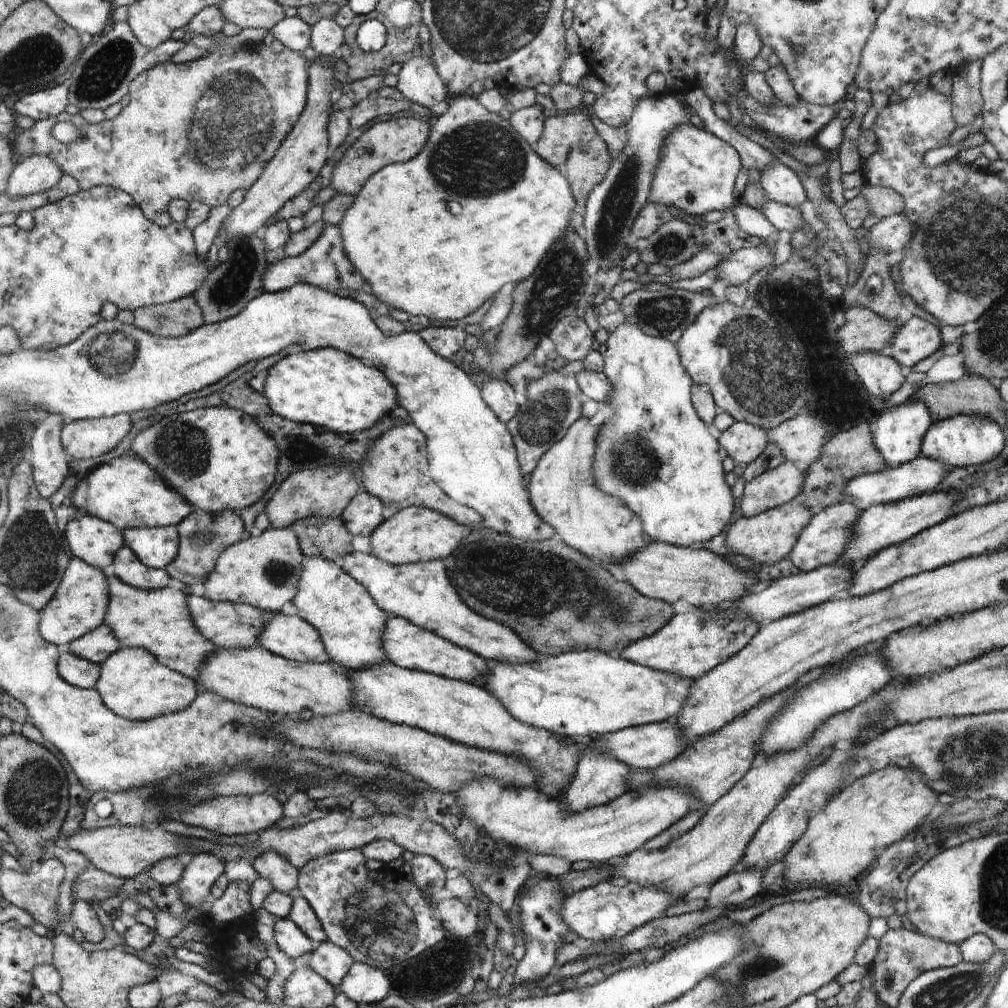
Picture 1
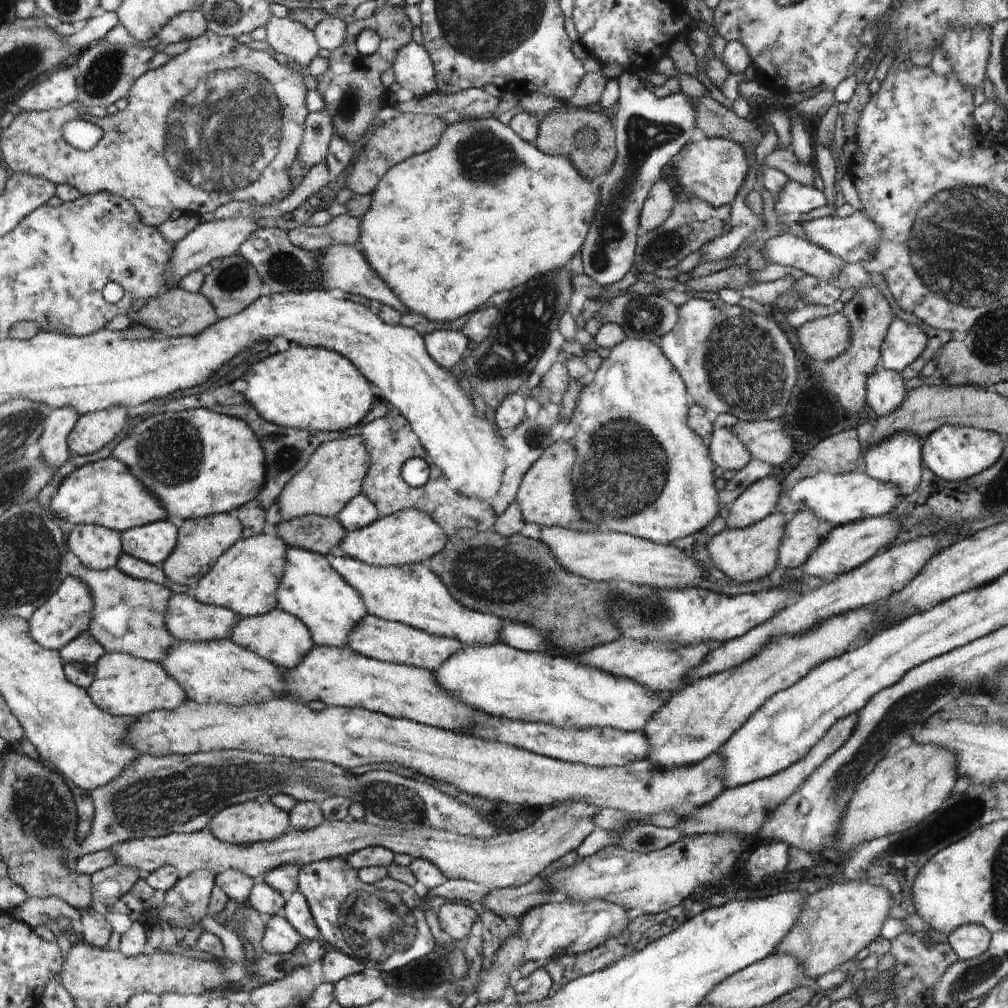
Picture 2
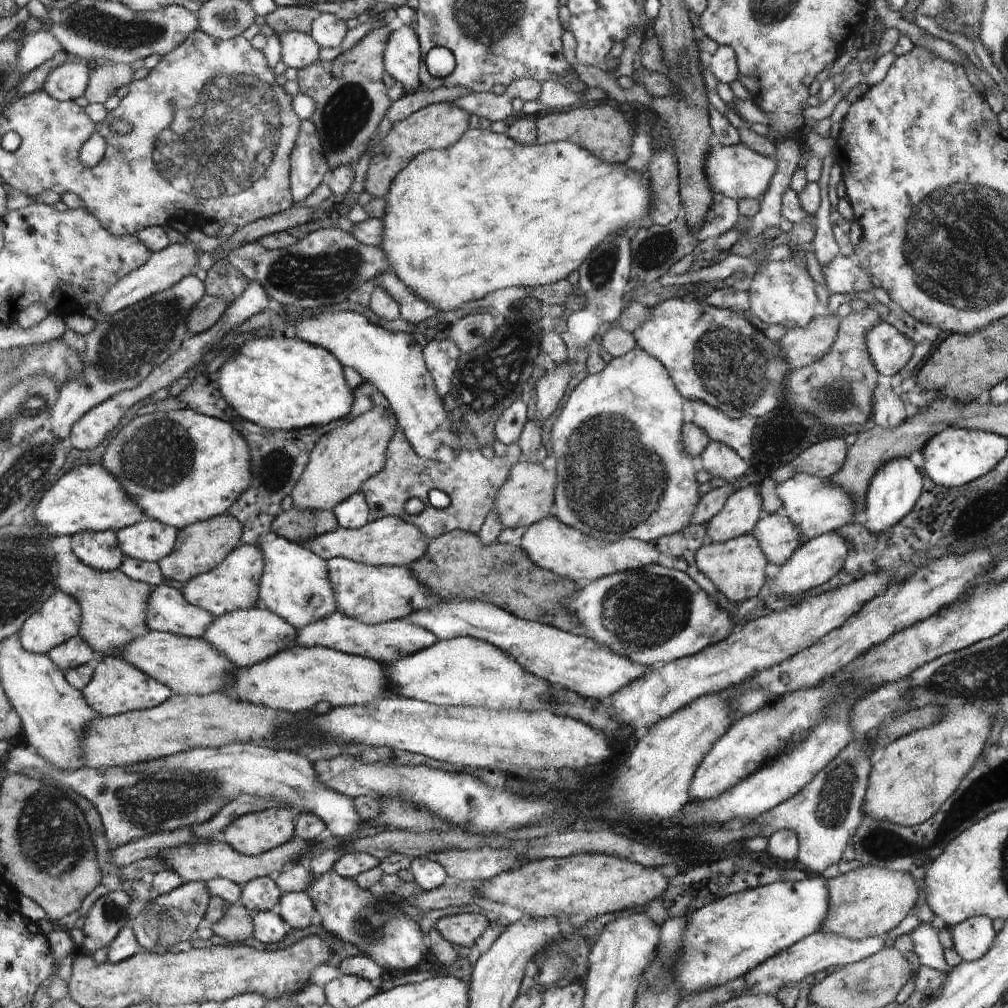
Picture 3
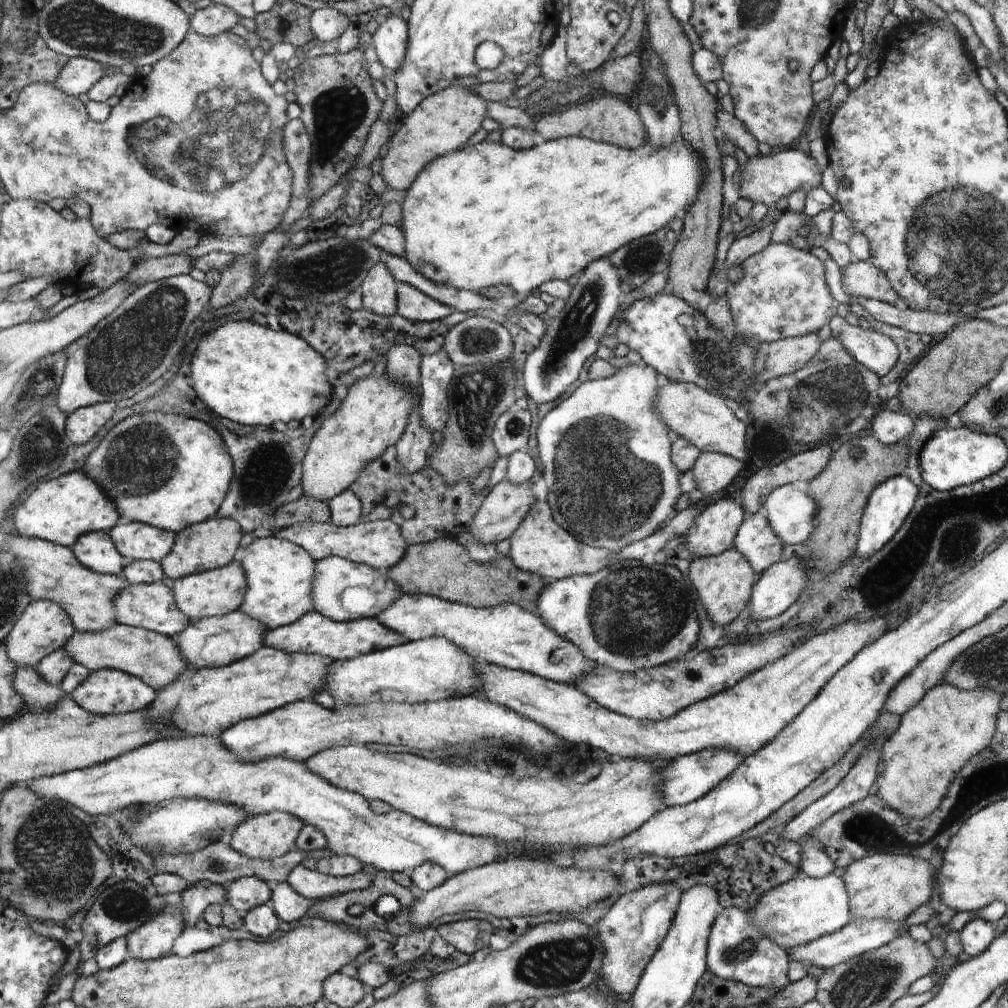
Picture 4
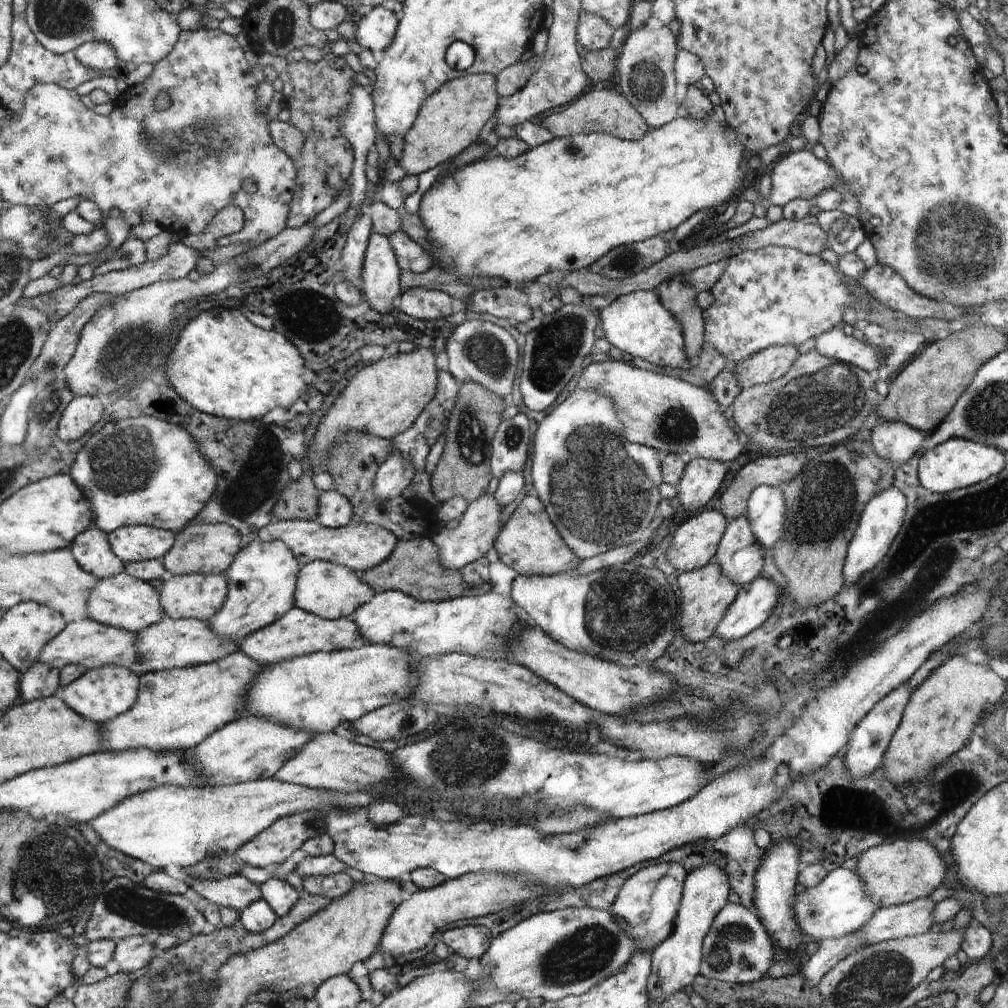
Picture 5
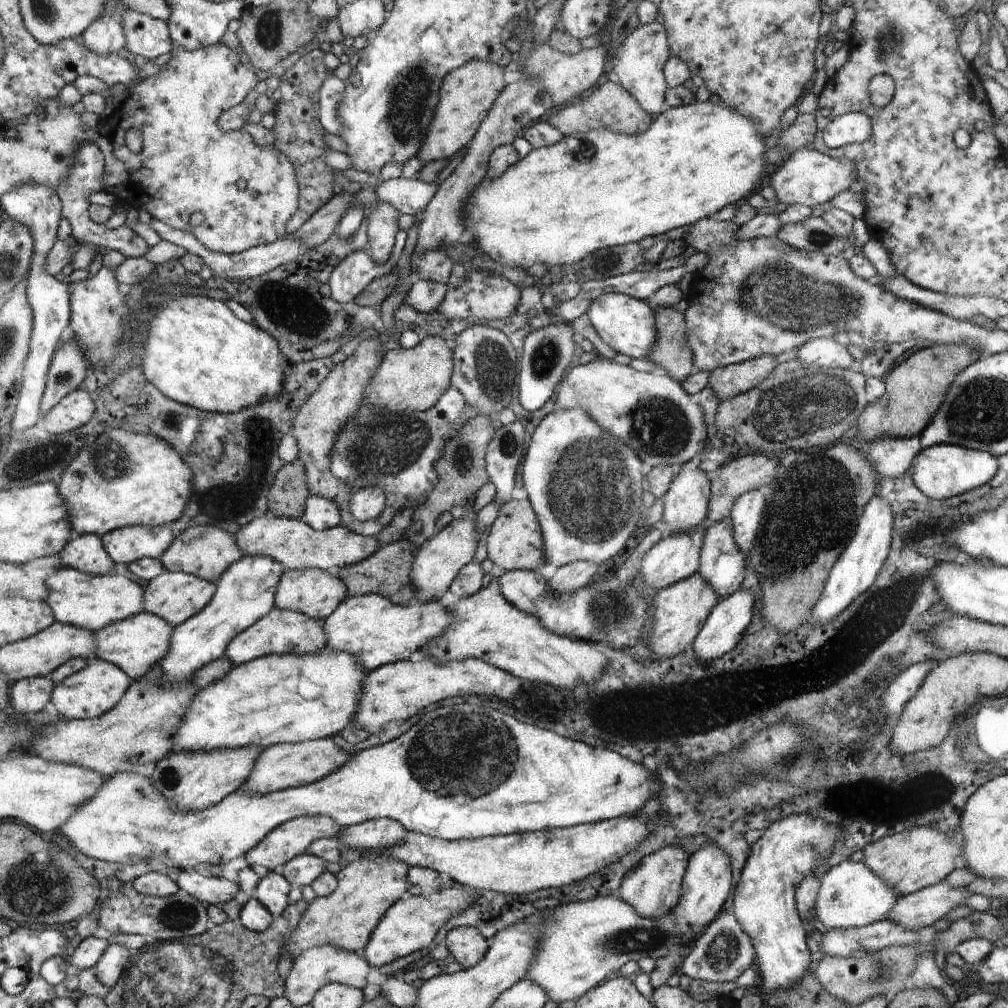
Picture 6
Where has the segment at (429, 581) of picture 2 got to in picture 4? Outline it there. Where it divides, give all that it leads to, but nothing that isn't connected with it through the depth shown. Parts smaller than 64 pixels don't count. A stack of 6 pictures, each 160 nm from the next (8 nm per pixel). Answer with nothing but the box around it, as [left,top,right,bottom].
[312,555,404,622]

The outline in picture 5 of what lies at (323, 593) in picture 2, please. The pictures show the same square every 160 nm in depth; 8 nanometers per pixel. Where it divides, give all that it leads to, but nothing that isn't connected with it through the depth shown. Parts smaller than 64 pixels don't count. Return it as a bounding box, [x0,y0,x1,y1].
[208,539,301,639]

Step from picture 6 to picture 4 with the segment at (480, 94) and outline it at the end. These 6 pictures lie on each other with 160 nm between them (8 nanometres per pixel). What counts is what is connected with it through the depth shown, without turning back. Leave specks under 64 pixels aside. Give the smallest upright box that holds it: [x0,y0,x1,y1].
[376,86,488,190]

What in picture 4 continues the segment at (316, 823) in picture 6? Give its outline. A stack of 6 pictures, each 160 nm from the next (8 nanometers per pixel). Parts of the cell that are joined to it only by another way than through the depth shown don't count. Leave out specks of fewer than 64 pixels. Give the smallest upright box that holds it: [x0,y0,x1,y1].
[227,811,305,859]

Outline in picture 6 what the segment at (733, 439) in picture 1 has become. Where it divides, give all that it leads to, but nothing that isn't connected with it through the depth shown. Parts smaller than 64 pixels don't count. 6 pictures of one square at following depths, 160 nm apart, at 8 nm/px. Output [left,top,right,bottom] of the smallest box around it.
[662,467,711,535]

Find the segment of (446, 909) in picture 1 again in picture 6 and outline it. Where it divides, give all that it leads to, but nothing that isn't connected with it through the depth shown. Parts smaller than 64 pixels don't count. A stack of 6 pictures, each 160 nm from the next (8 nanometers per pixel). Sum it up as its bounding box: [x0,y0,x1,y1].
[442,927,489,969]

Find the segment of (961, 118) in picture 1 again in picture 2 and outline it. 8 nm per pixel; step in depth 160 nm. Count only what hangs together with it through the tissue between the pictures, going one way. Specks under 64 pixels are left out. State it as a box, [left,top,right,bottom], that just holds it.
[941,27,990,92]

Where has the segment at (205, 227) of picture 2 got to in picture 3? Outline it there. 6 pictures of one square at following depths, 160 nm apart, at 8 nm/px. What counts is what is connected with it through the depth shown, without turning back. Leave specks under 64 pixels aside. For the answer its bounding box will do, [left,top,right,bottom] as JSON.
[99,239,198,316]

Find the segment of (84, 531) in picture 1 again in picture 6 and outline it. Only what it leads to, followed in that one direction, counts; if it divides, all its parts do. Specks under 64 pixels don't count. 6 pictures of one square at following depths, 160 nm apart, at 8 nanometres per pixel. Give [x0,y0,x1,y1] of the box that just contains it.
[61,534,118,576]

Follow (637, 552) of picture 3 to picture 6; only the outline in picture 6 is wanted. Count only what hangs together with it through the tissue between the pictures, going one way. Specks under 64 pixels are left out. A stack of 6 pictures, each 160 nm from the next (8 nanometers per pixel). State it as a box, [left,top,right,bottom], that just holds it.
[486,499,547,571]

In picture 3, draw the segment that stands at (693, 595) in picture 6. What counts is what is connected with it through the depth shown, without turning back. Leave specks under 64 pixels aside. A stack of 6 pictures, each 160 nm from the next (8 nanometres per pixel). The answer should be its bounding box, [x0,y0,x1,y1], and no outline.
[695,534,768,603]

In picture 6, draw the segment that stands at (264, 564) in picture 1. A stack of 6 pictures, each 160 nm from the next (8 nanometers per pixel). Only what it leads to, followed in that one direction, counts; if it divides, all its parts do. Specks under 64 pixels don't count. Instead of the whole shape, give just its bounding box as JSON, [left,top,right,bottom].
[146,571,216,626]

